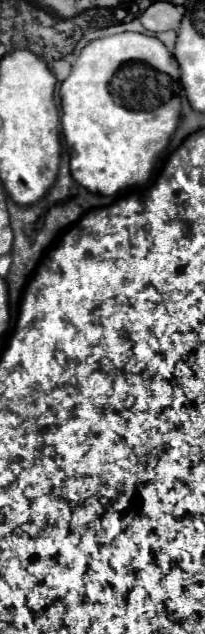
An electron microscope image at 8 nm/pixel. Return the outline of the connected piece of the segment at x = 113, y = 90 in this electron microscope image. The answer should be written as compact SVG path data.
M121 32L121 34L113 34L113 36L91 40L81 50L79 58L73 64L73 70L71 70L69 78L61 84L61 90L59 90L59 94L61 94L61 131L63 136L65 136L65 140L67 140L67 144L69 144L69 150L71 150L71 176L75 180L79 178L79 182L89 192L97 192L97 194L103 194L103 196L107 196L107 192L119 192L119 190L129 188L129 186L145 184L149 180L149 174L153 170L153 164L155 164L157 156L167 148L167 144L171 140L171 134L175 132L177 122L179 122L179 112L181 112L179 92L181 92L181 84L177 80L179 80L179 64L175 64L175 58L171 56L171 52L155 36L145 36L145 34L135 34L135 32Z

